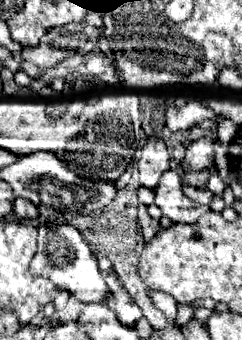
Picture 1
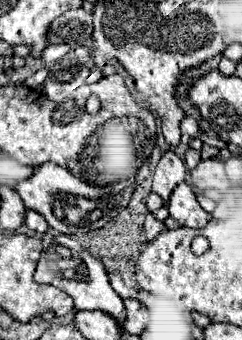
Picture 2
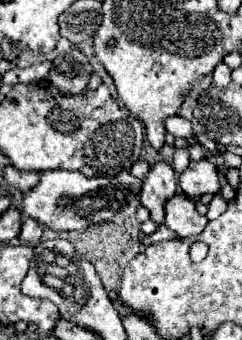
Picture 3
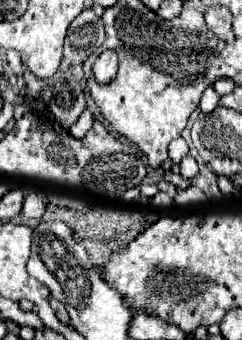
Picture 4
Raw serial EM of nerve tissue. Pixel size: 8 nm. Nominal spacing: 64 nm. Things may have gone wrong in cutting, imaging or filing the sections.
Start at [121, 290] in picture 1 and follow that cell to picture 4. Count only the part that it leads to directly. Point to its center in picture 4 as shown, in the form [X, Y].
[146, 329]

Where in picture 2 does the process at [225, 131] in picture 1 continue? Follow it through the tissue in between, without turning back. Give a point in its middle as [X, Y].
[236, 168]

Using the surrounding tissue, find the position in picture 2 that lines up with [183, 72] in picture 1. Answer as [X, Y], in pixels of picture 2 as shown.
[188, 48]

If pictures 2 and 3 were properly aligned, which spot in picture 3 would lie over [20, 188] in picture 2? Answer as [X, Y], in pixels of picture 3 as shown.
[16, 197]

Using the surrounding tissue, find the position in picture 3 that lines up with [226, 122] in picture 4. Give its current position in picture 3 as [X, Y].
[234, 105]

